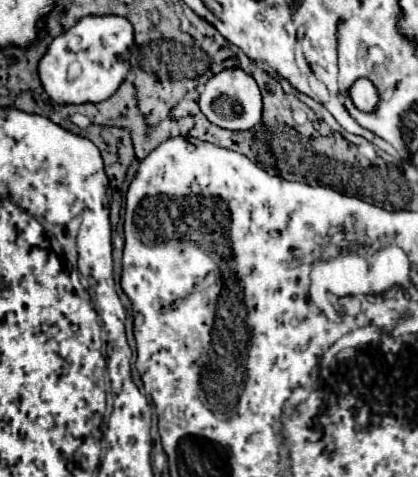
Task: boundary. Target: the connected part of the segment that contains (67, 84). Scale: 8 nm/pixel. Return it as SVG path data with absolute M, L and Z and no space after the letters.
M85 16L73 28L69 28L65 34L57 36L51 42L47 54L39 62L39 76L41 76L41 82L47 90L47 94L57 104L103 102L103 100L111 98L131 72L129 52L131 52L133 42L135 42L135 36L133 36L131 22L127 18L121 18L121 16Z

